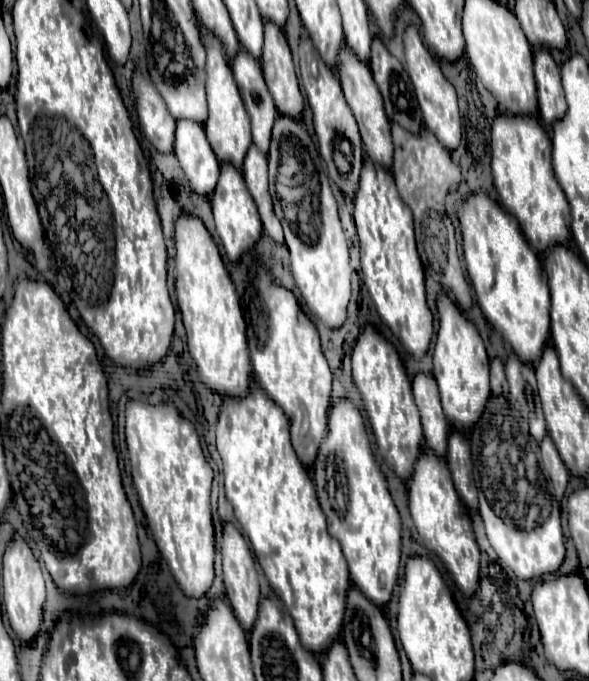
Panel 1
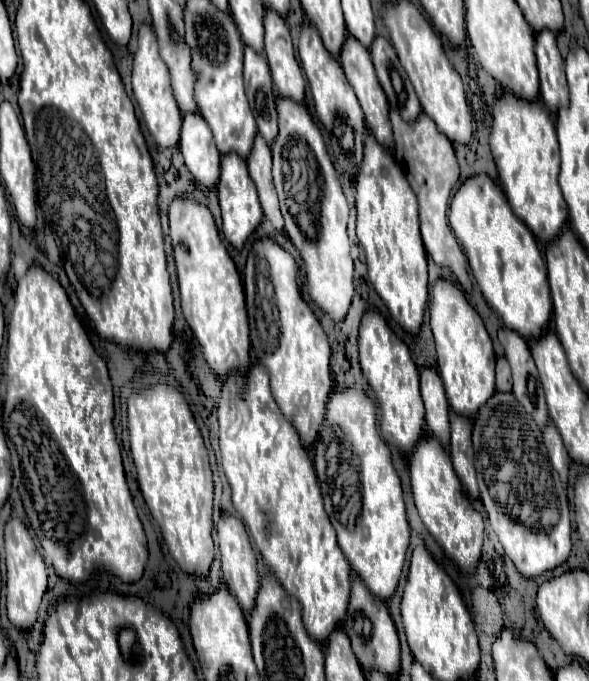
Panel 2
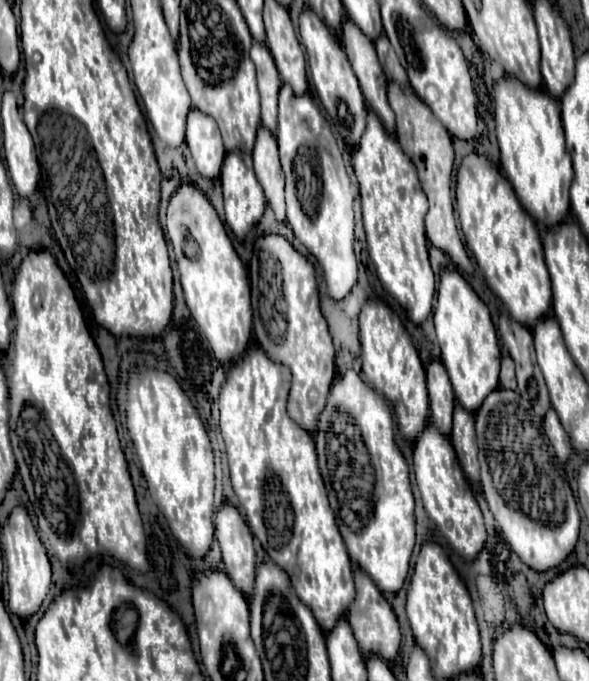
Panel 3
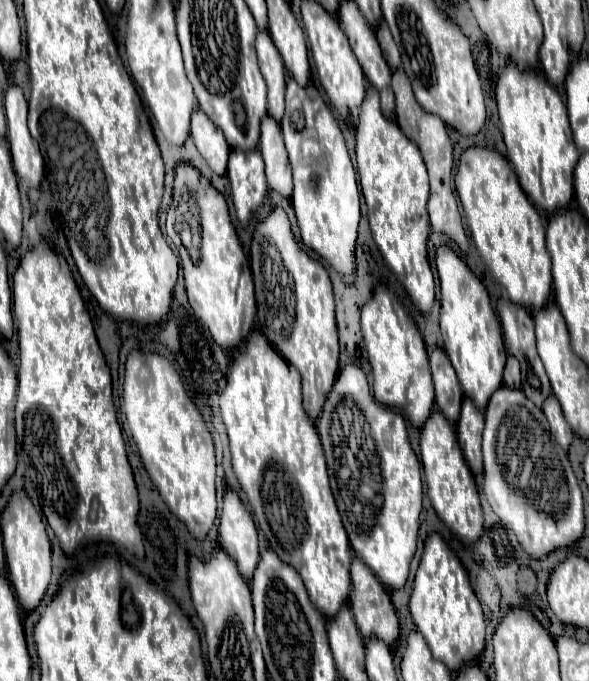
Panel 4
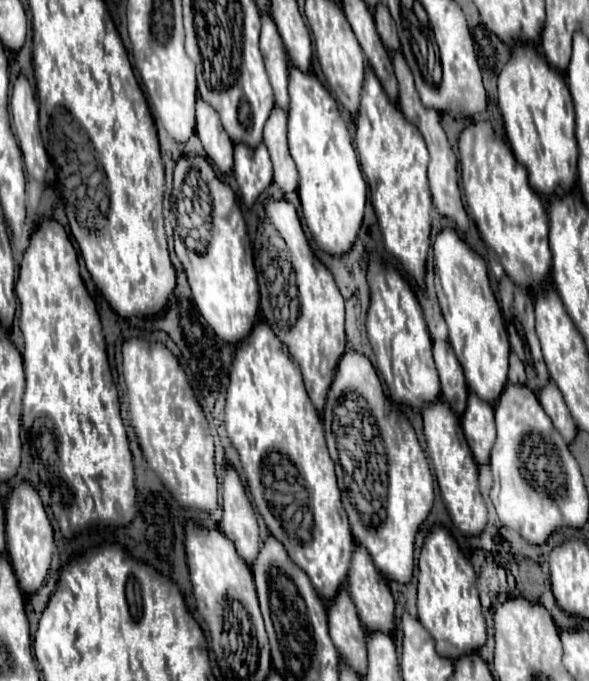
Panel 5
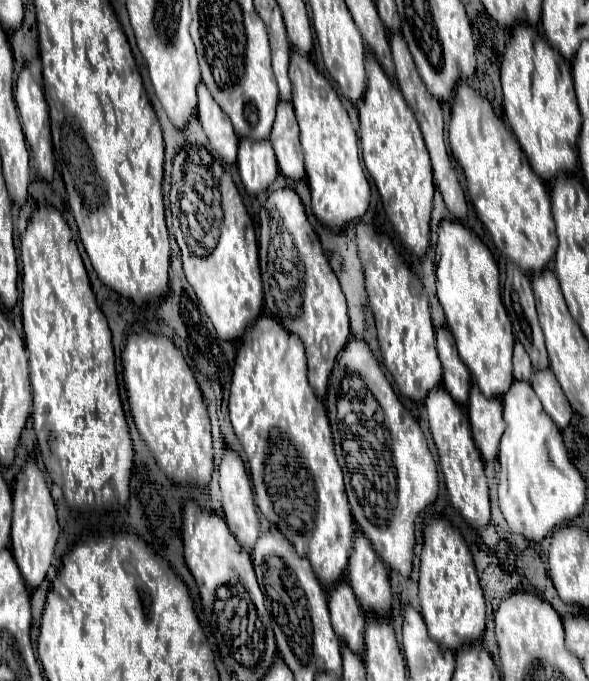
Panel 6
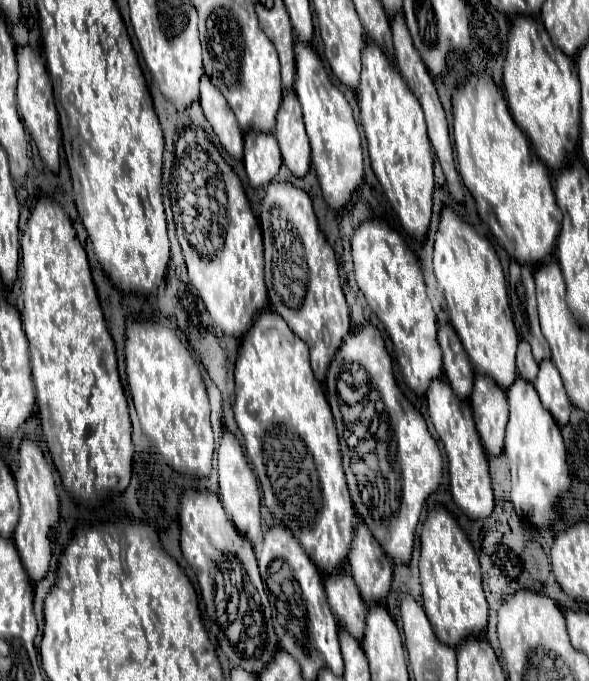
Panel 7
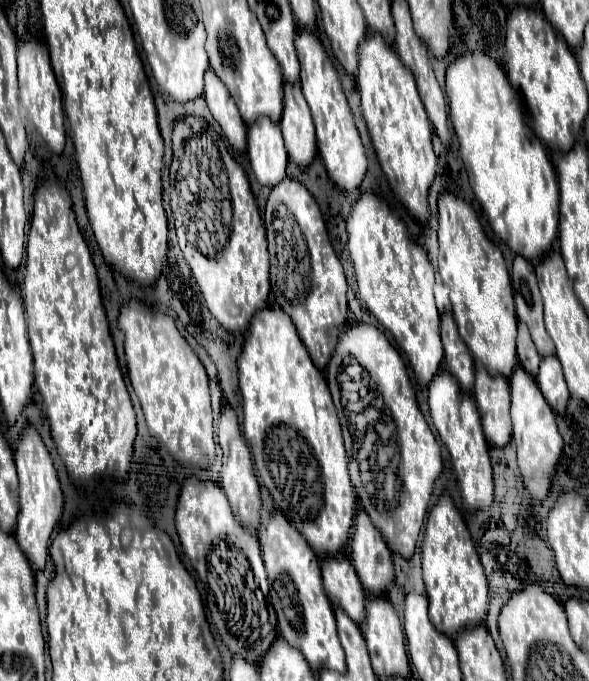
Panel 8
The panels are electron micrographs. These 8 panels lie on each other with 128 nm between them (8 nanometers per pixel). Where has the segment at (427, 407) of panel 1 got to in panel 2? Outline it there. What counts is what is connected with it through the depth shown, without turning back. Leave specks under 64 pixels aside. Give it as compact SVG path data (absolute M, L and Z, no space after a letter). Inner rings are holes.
M426 368L420 374L420 390L426 406L426 424L436 440L444 448L450 444L450 424L448 424L448 412L450 404L446 398L446 390L442 384L440 374L434 368Z

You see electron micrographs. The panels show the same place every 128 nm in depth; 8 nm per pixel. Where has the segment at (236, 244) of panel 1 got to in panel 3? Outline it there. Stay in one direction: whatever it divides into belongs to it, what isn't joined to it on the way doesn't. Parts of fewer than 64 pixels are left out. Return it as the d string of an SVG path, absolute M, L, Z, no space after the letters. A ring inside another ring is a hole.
M228 152L224 166L222 166L220 182L222 182L222 192L224 192L226 222L232 228L232 232L236 234L236 238L242 240L248 234L248 230L262 218L262 212L266 208L266 196L254 174L252 154L250 152Z

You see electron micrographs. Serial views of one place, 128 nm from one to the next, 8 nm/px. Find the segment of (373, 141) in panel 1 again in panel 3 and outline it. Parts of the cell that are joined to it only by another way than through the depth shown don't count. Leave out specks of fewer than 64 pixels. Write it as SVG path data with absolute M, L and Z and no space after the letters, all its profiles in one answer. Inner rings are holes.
M348 16L342 22L342 46L358 76L368 106L380 116L386 130L394 134L394 112L388 104L388 80L378 62L374 42Z

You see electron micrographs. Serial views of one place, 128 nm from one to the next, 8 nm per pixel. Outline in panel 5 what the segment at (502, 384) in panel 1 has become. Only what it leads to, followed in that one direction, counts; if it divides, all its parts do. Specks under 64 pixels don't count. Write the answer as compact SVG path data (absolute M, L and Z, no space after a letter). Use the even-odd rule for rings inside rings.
M512 352L510 354L510 374L508 374L508 380L512 384L524 384L526 382L526 372L524 372L524 364L520 362L520 358Z

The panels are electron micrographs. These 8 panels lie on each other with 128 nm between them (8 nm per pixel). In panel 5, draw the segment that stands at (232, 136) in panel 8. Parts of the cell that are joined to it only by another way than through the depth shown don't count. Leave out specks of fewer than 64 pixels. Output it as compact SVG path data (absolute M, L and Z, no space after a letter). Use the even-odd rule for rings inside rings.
M202 98L196 100L196 134L200 136L204 150L208 158L220 168L222 172L232 170L232 140L226 136L226 130L222 128L218 112L206 104Z

